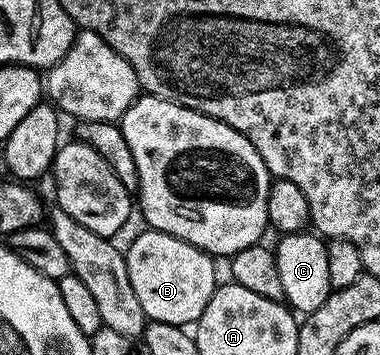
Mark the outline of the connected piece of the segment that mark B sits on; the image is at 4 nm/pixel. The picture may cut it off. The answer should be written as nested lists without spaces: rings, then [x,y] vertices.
[[[145,230],[125,249],[128,282],[136,290],[140,306],[150,322],[168,322],[179,326],[193,325],[204,314],[204,306],[216,287],[214,264],[210,253],[176,238],[172,234]]]

